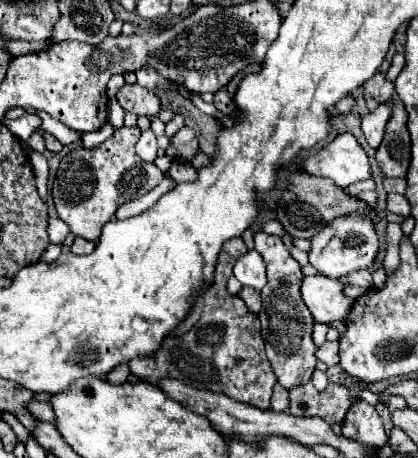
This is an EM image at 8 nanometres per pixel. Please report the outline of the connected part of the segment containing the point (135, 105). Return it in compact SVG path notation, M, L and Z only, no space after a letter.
M124 84L118 94L116 100L120 102L120 106L136 116L156 116L160 112L160 98L156 94L152 94L150 90L140 88L138 84Z

